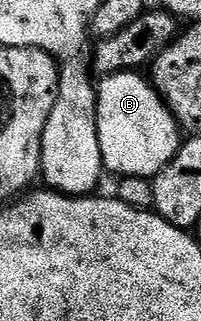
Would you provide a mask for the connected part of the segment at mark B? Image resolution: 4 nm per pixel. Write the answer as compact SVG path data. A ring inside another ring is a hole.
M143 72L109 73L96 91L96 126L104 168L120 177L155 178L182 144L180 122Z

